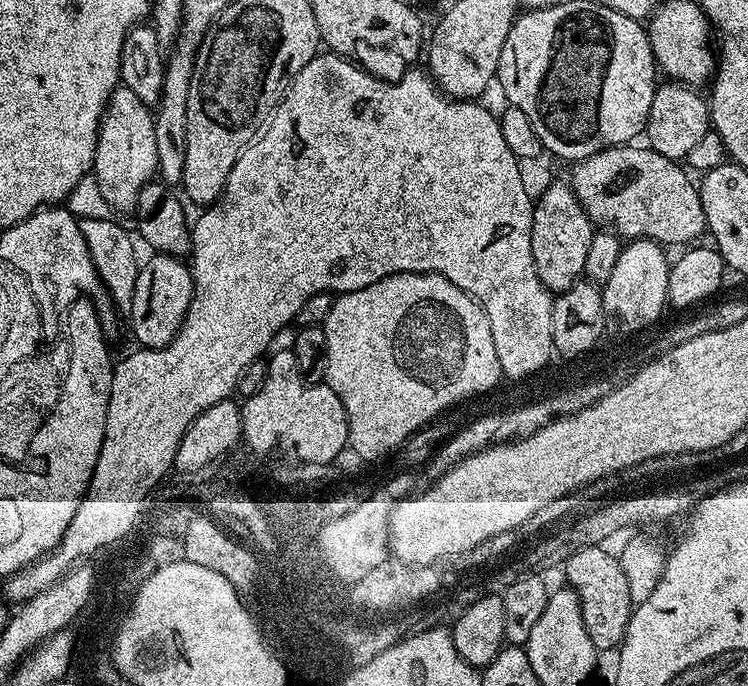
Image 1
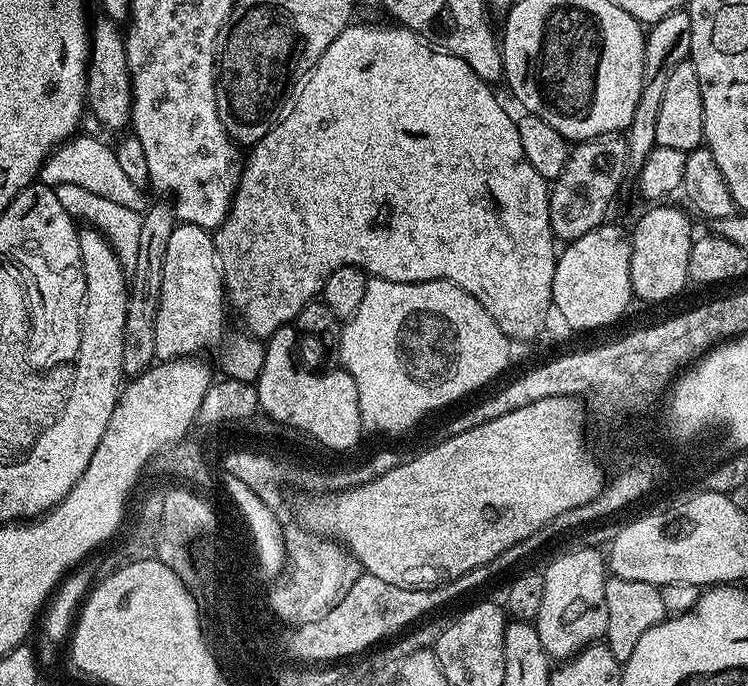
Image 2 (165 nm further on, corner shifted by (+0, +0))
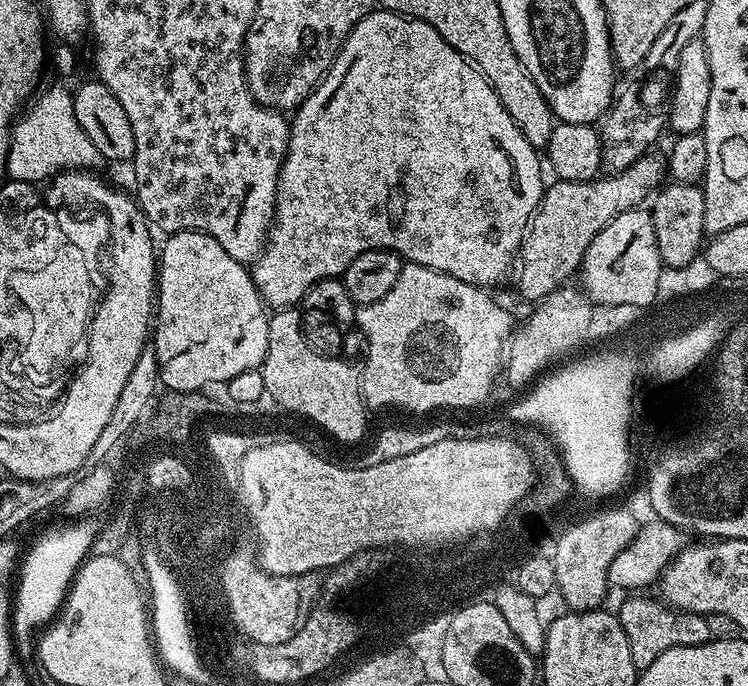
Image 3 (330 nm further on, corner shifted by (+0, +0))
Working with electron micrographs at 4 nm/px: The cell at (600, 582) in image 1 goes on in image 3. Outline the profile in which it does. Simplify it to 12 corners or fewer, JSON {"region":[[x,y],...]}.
{"region":[[629,595],[618,608],[643,670],[674,646],[713,639],[707,619]]}

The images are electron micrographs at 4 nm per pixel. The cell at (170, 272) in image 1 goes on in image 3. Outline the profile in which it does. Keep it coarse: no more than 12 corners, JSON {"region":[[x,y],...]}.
{"region":[[204,232],[158,252],[154,347],[176,394],[260,368],[270,312]]}

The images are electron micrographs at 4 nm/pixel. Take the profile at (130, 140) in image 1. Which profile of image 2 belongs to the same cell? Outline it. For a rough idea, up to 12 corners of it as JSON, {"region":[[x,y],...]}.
{"region":[[90,28],[87,107],[104,128],[132,123],[122,28]]}

